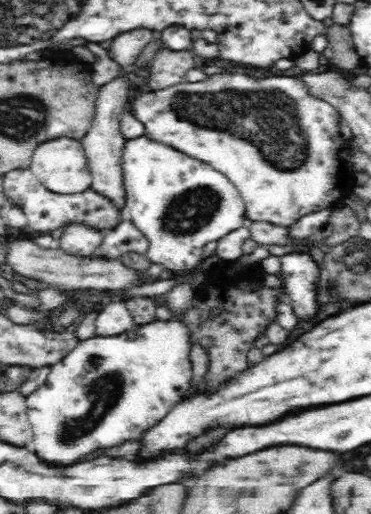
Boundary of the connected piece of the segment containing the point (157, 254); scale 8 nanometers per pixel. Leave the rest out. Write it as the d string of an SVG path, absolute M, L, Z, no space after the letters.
M146 136L126 140L122 156L123 182L126 186L126 218L146 235L150 249L146 252L153 264L164 266L171 275L186 274L199 269L204 260L203 247L220 240L226 233L247 224L245 206L232 182L206 163L188 160L188 156L158 144Z

